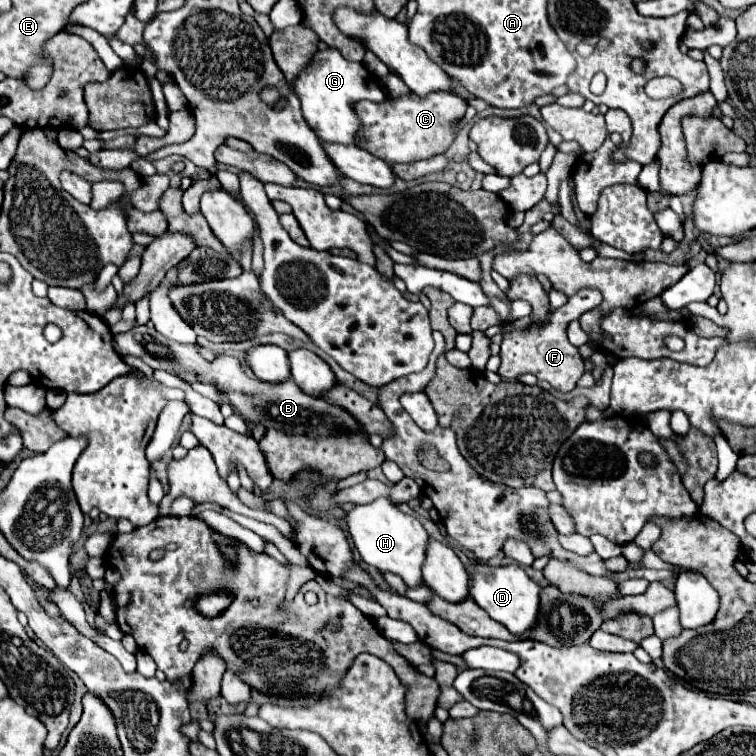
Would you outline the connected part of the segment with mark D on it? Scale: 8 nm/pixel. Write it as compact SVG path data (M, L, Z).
M480 563L474 567L470 575L470 595L472 599L498 623L502 623L512 635L524 635L538 623L540 611L540 591L542 587L534 583L522 567L518 565L504 565L504 567L488 567Z

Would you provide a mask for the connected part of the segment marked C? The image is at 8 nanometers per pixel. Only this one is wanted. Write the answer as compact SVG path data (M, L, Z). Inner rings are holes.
M432 93L428 95L428 99L410 95L410 97L400 97L400 99L386 99L384 103L360 101L356 103L356 113L360 113L360 119L362 119L362 131L360 131L362 145L360 147L364 147L366 151L372 151L372 155L380 157L386 163L412 163L418 159L428 159L436 153L444 153L456 137L452 123L464 115L466 107L468 103L454 93Z

